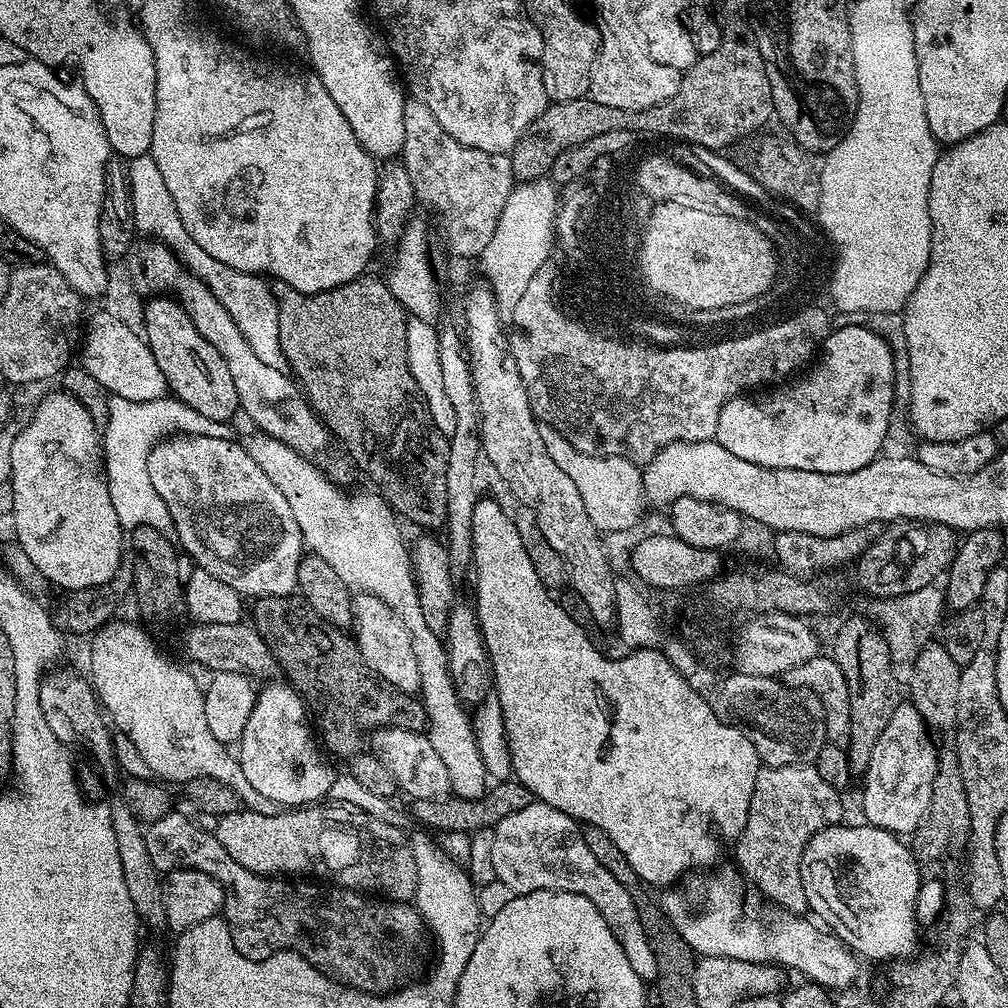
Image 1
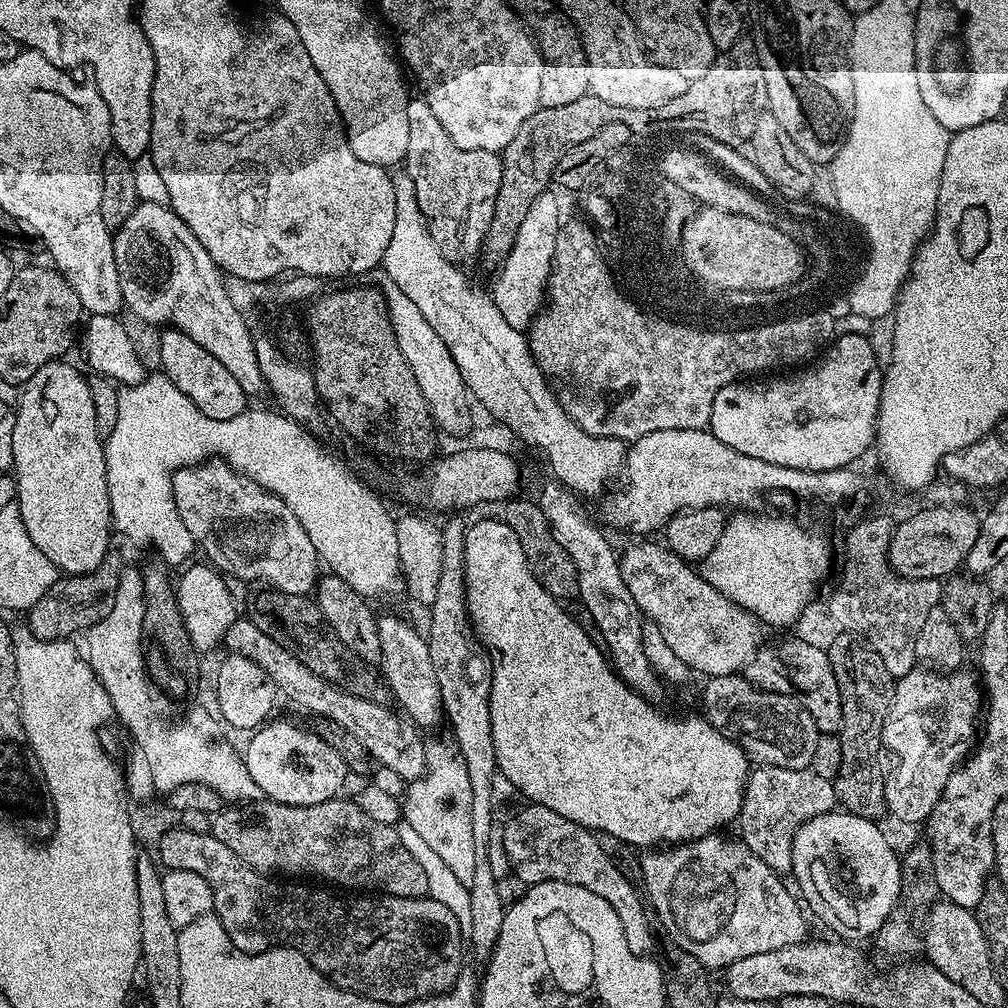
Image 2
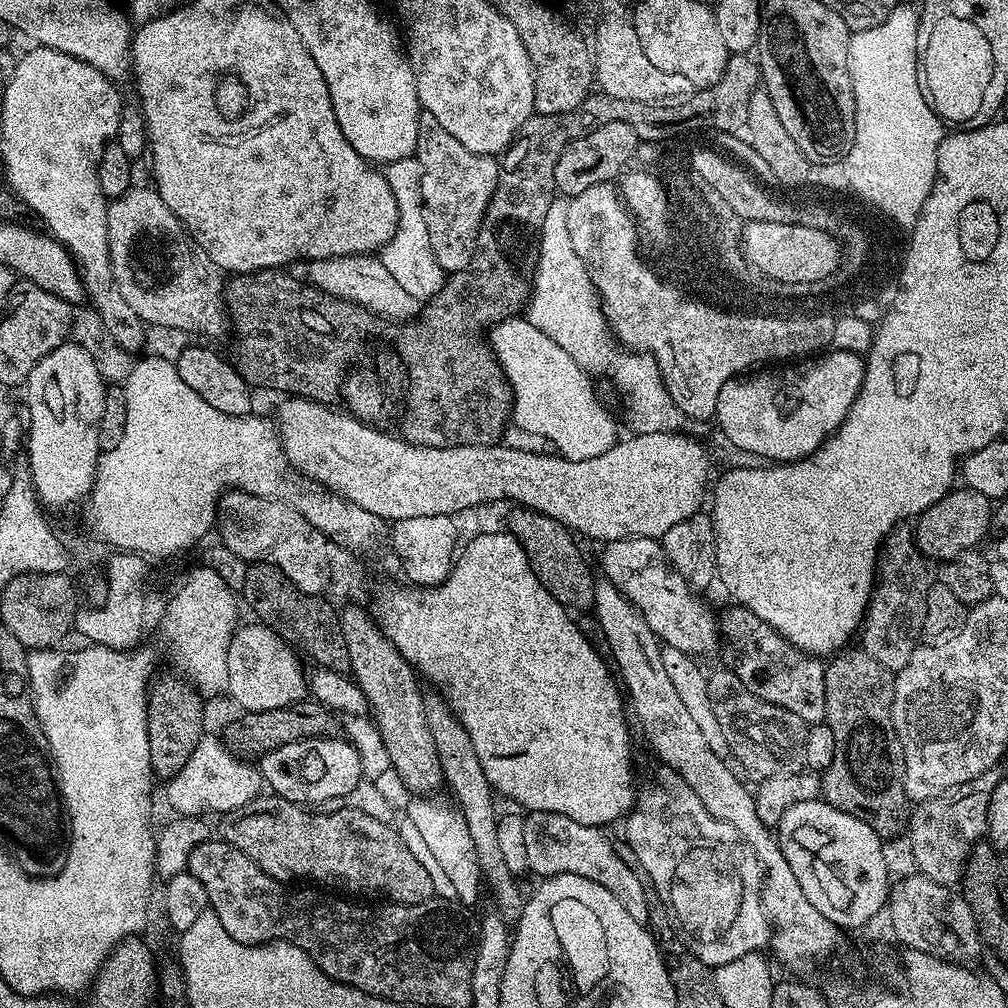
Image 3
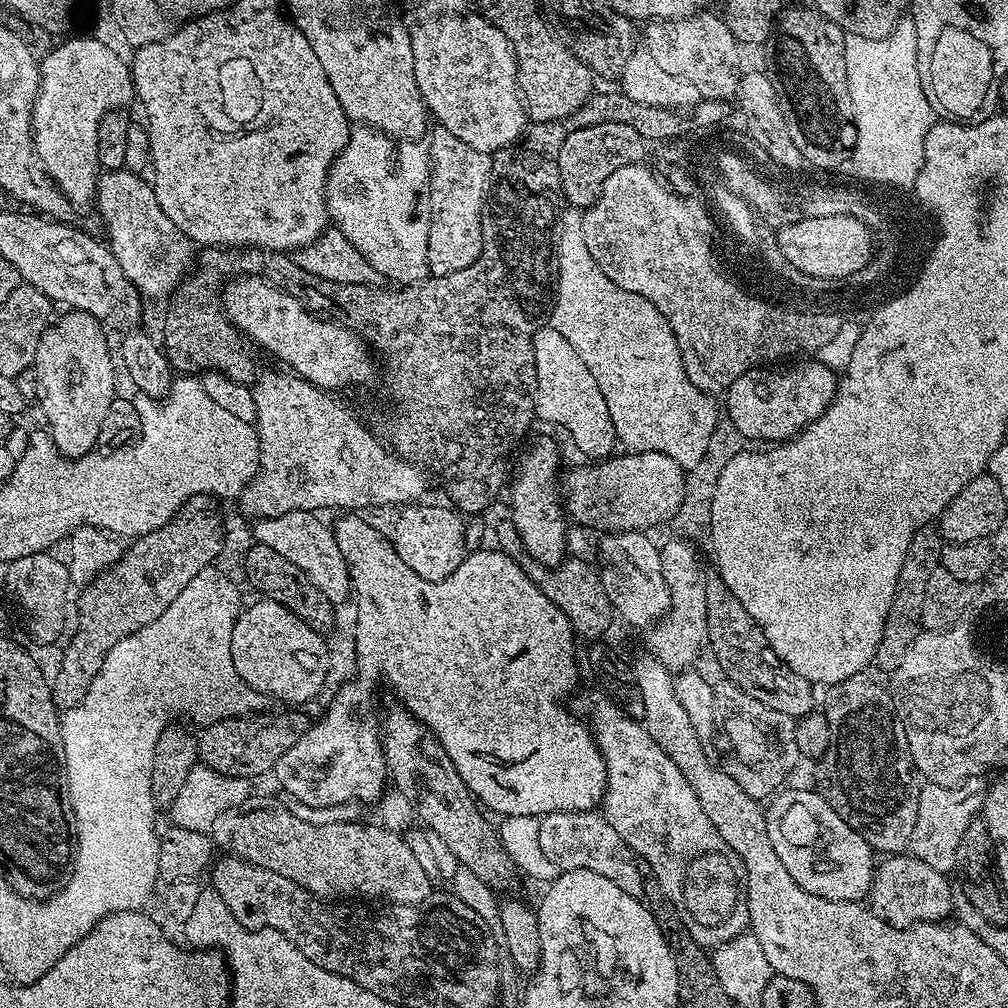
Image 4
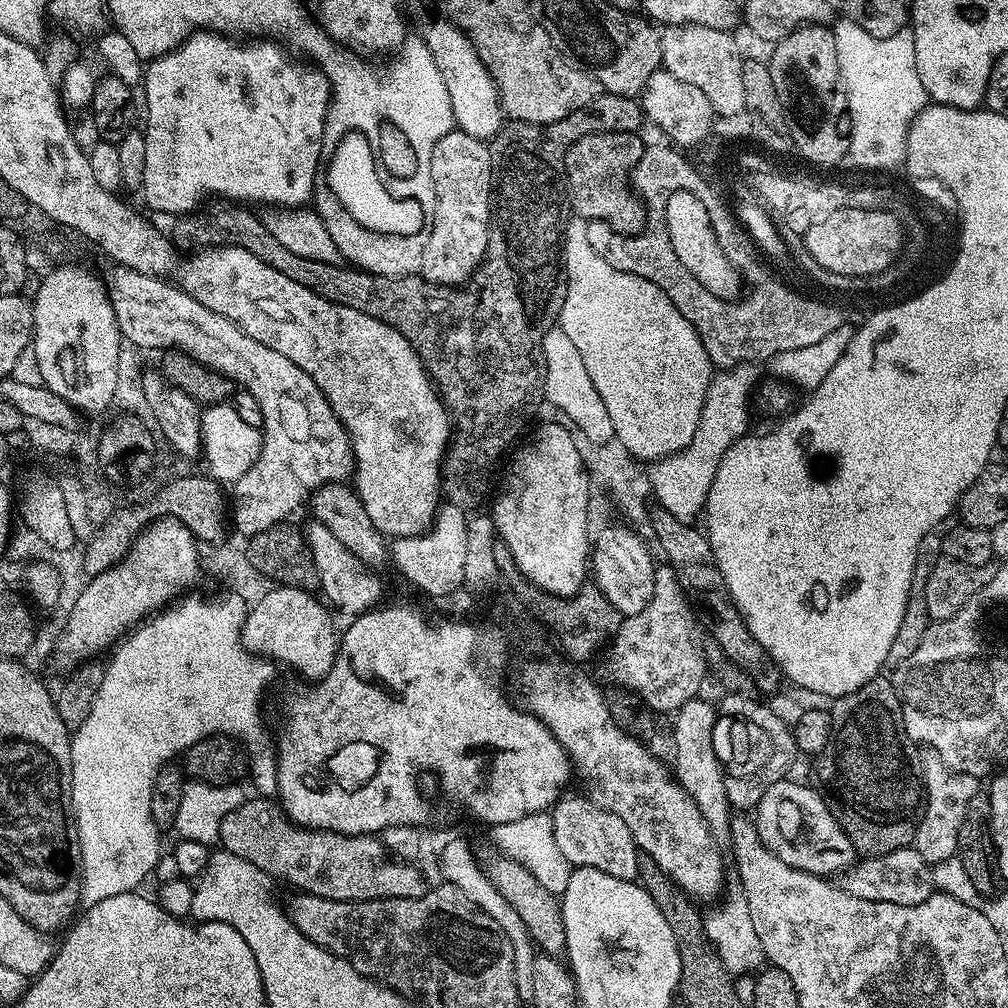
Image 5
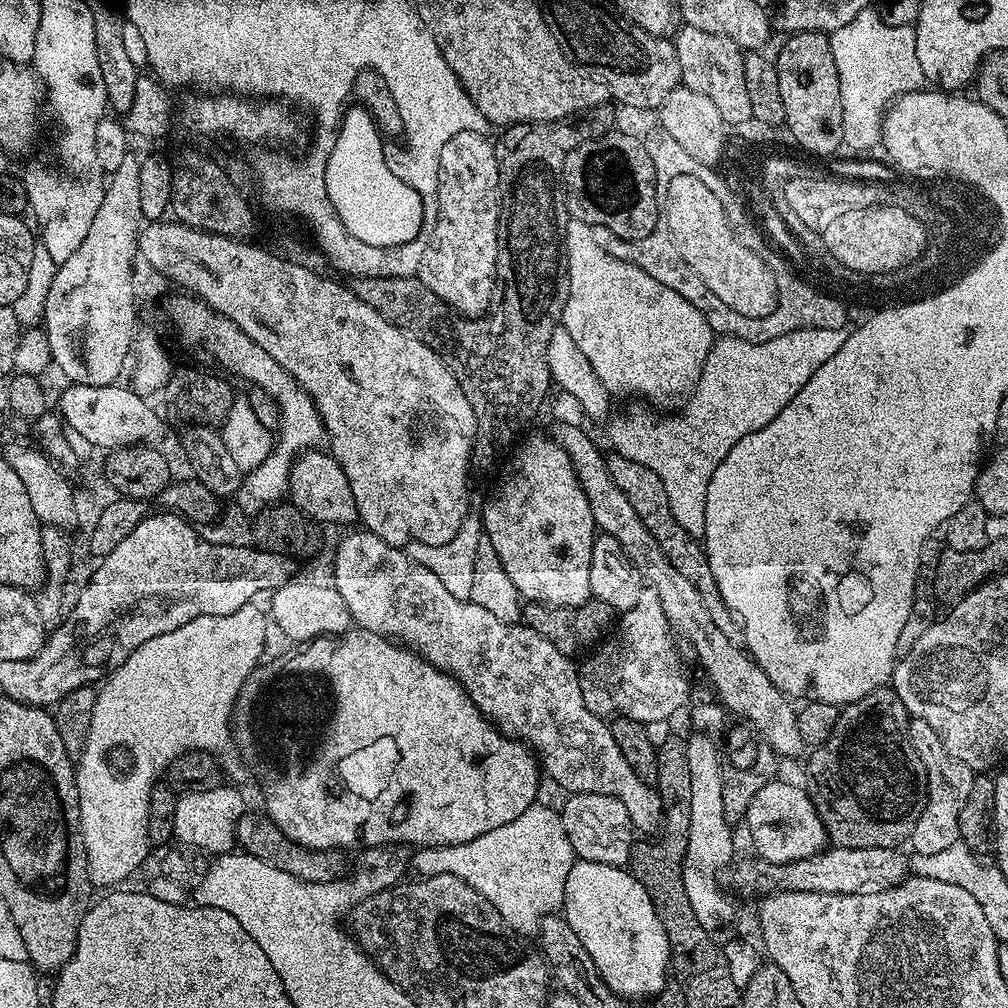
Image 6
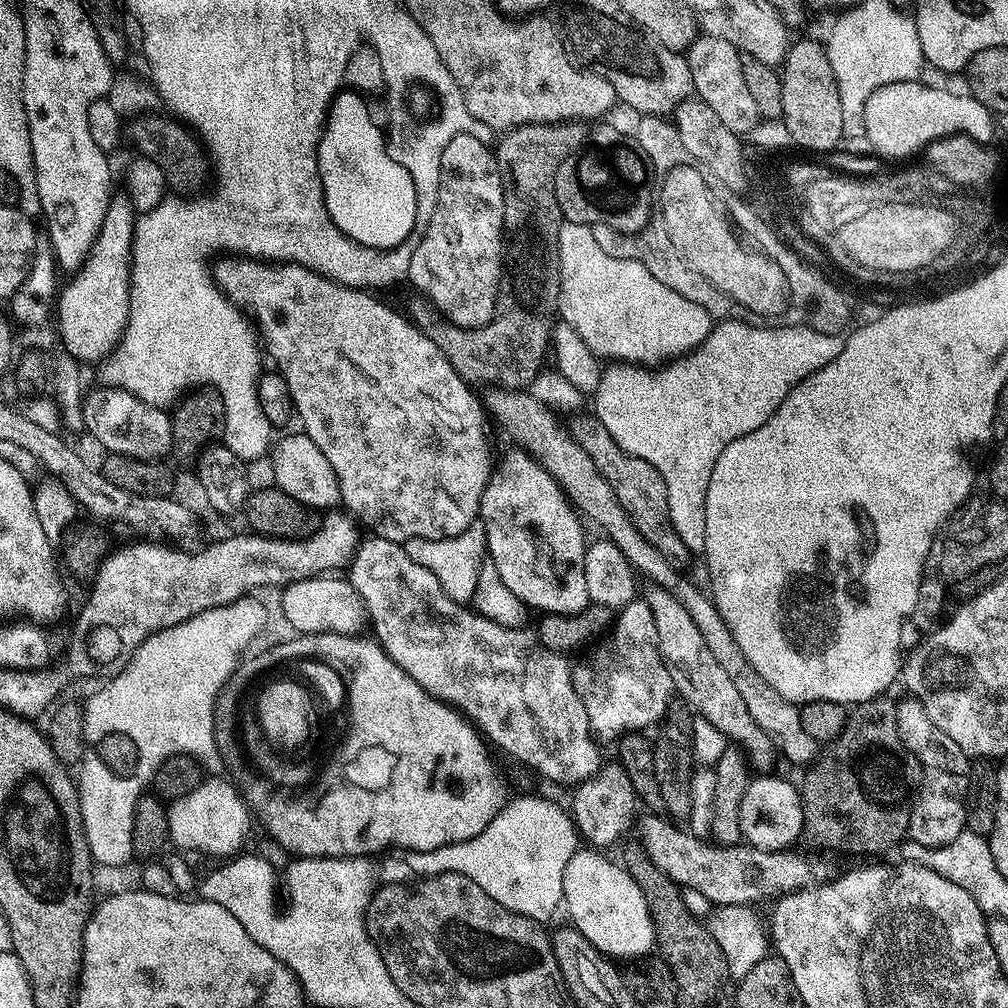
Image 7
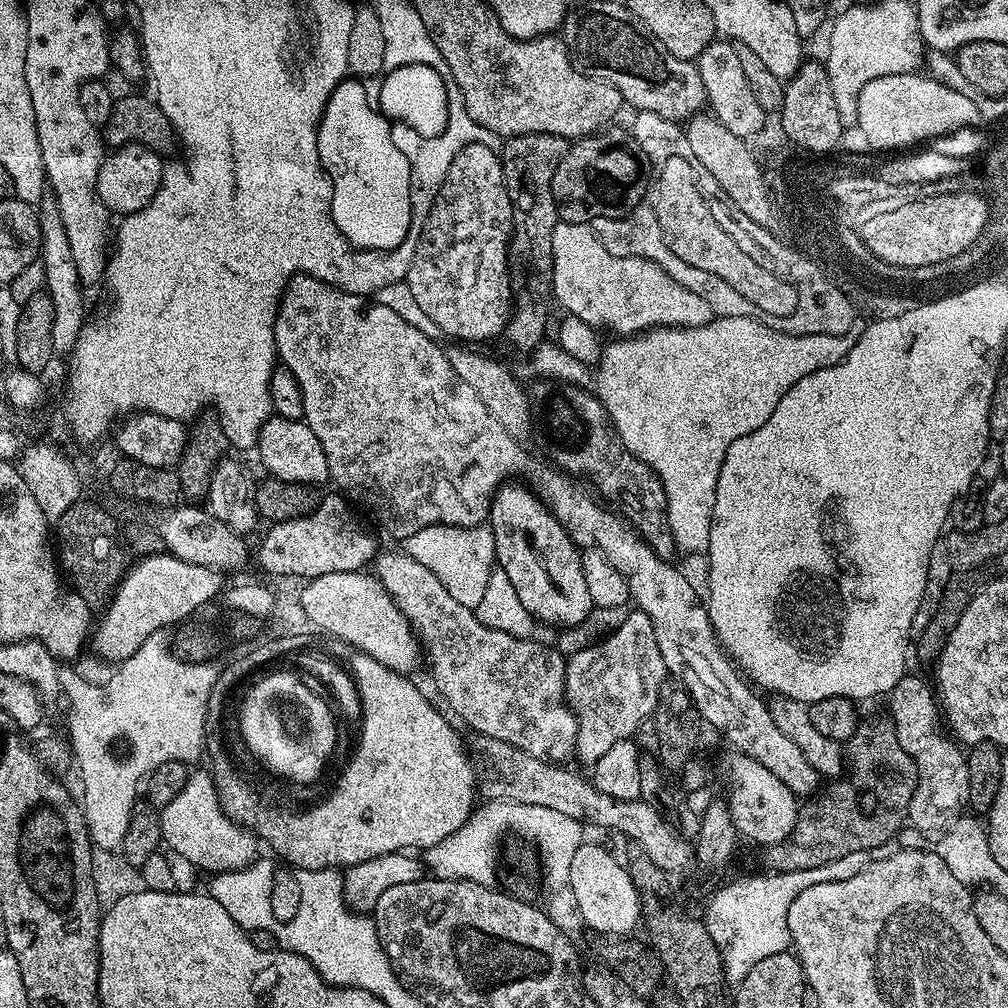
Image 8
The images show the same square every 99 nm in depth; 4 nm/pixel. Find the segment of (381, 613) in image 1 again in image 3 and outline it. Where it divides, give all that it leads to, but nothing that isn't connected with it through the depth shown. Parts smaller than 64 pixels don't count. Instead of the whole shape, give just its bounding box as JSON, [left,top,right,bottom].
[423,695,526,922]

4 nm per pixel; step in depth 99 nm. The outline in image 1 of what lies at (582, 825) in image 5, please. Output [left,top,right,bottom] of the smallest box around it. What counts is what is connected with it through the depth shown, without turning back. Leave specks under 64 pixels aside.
[488,802,658,982]

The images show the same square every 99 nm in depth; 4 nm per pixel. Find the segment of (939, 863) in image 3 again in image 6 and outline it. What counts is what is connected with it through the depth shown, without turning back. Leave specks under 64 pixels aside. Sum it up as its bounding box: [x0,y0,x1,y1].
[908,718,974,854]

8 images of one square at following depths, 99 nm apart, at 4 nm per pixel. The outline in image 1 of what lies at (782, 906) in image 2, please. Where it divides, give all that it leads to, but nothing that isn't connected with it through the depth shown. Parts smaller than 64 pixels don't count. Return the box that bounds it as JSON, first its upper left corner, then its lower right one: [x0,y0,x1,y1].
[658,867,861,990]

